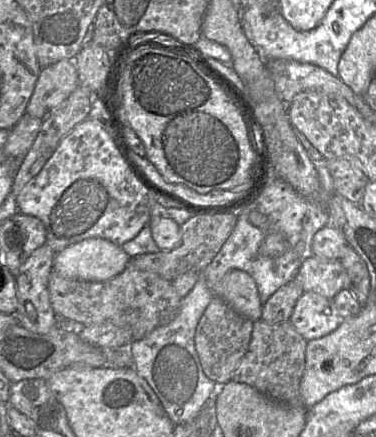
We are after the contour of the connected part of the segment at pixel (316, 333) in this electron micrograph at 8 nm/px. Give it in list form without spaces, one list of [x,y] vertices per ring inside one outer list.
[[[304,292],[296,302],[289,322],[306,341],[335,331],[343,322],[333,298]]]

